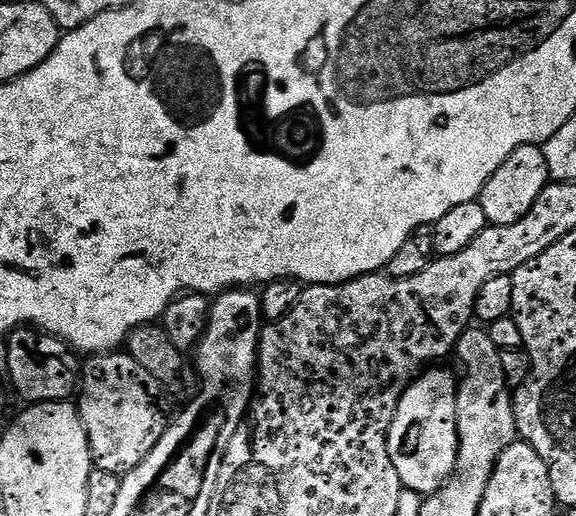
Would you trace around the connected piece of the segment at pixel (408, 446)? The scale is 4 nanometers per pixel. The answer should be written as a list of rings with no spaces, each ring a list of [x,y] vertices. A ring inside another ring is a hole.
[[[429,368],[420,376],[412,379],[401,403],[397,405],[397,415],[389,429],[389,451],[391,464],[395,464],[395,472],[399,472],[399,480],[406,491],[414,490],[420,496],[434,494],[449,481],[453,471],[457,469],[457,396],[459,382],[441,368]]]

